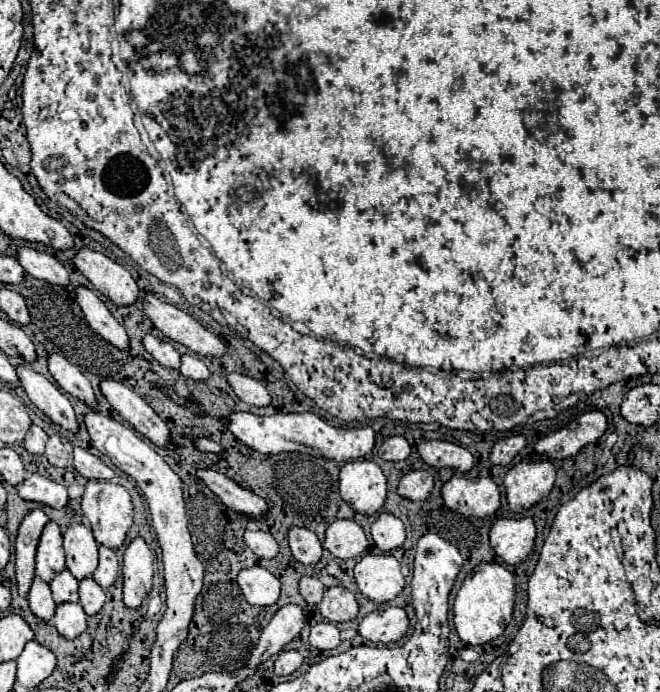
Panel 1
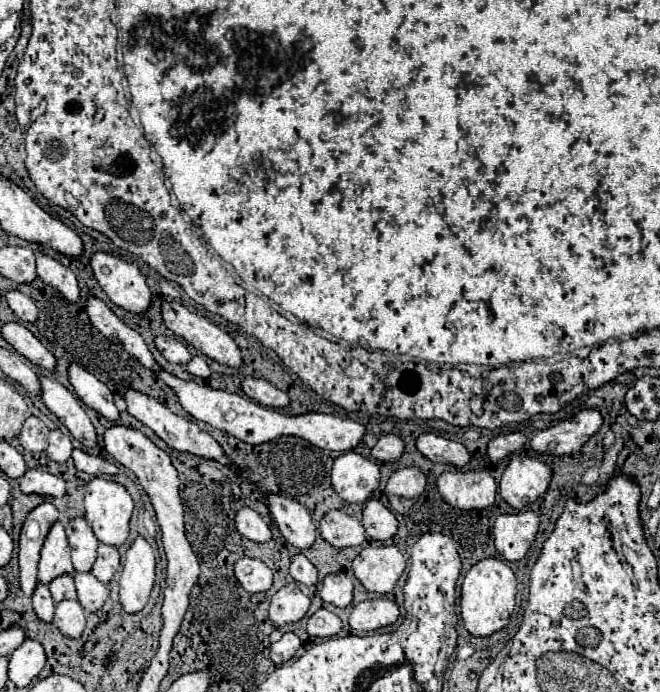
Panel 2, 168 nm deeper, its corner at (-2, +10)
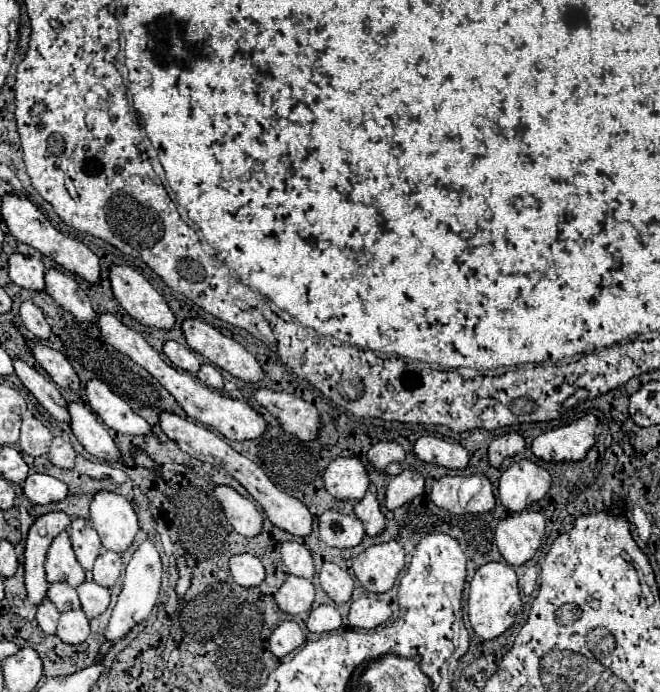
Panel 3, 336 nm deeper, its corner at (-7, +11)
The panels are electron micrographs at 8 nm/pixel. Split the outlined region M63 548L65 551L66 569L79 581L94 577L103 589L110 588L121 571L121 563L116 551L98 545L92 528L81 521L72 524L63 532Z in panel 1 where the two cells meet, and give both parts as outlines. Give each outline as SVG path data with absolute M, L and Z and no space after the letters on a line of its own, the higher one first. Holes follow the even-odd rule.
M81 521L63 532L66 569L79 581L93 577L99 563L99 545L92 528Z
M99 545L99 563L94 571L94 580L106 590L114 584L119 571L121 571L121 563L117 558L116 551Z

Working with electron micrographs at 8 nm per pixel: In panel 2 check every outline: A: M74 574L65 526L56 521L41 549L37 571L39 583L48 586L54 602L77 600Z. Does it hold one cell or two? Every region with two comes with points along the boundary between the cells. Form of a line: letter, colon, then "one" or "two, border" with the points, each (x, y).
A: two, border (72, 577), (65, 573), (54, 577), (46, 584)

